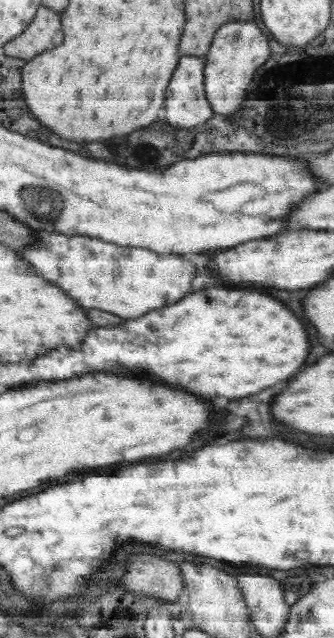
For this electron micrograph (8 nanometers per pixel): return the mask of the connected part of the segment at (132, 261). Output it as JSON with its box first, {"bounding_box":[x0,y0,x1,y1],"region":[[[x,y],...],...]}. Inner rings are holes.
{"bounding_box":[19,233,197,319],"region":[[[33,233],[36,243],[21,249],[19,255],[37,269],[37,274],[49,277],[53,285],[61,285],[65,293],[73,293],[81,305],[103,309],[123,319],[137,319],[151,309],[173,305],[189,293],[189,275],[197,277],[193,263],[177,254],[159,255],[147,248],[120,246],[81,234]]]}

